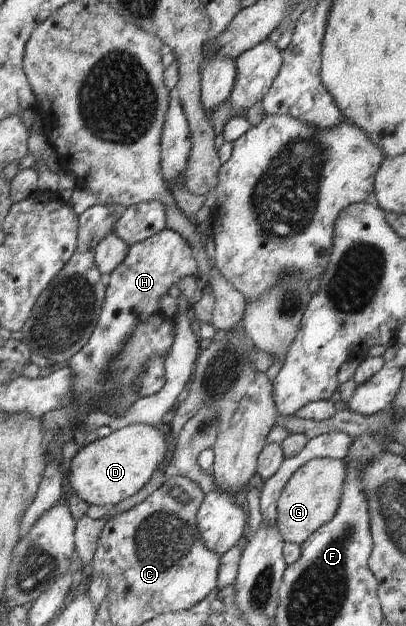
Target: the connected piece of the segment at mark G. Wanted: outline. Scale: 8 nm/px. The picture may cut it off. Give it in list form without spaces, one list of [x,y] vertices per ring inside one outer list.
[[[314,458],[306,462],[284,486],[277,501],[277,522],[284,542],[302,545],[336,513],[346,475],[346,465],[336,458]]]

